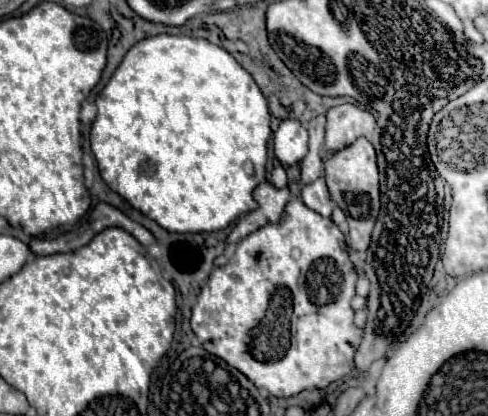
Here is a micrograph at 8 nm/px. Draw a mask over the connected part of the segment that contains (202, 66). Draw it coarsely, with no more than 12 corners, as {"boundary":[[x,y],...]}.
{"boundary":[[204,38],[96,98],[102,180],[164,230],[258,208],[270,112]]}

